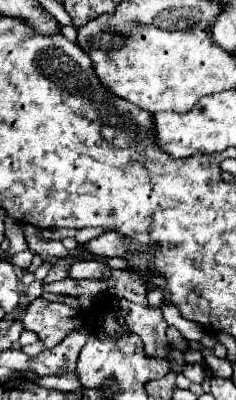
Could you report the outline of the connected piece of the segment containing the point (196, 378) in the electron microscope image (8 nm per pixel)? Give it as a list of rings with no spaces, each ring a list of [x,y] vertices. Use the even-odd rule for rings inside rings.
[[[188,364],[188,366],[184,366],[182,374],[184,374],[190,382],[202,384],[204,378],[206,378],[206,366],[204,366],[204,364]]]

